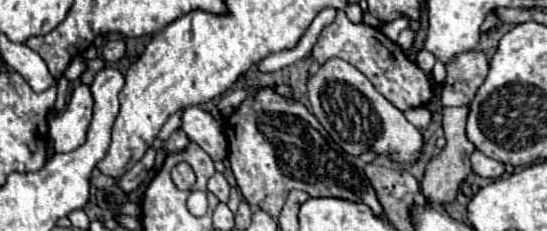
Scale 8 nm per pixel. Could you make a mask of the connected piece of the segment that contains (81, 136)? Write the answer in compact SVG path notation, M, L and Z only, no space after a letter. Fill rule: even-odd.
M81 84L73 90L67 110L49 120L49 136L55 152L71 152L87 140L87 130L93 114L93 98L89 86Z

